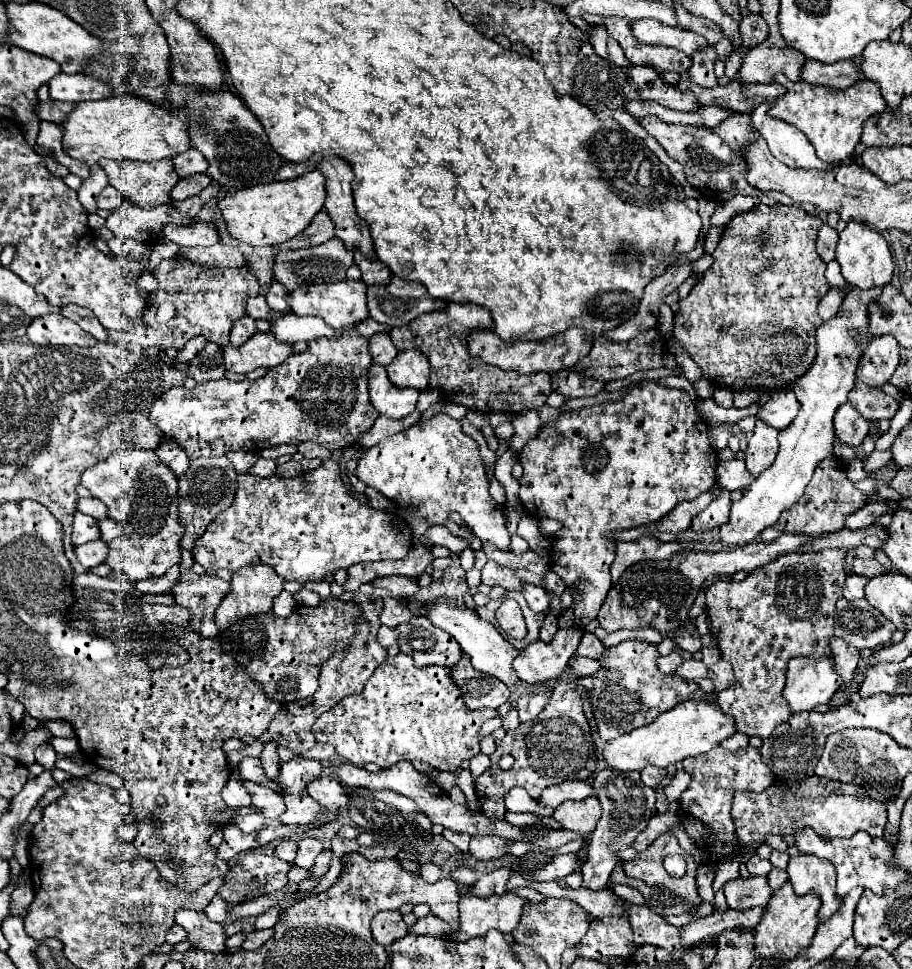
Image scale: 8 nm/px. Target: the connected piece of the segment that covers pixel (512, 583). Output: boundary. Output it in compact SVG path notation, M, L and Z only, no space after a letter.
M488 561L482 569L482 583L496 587L502 585L506 589L518 589L518 583L522 583L508 567L500 567L496 561Z

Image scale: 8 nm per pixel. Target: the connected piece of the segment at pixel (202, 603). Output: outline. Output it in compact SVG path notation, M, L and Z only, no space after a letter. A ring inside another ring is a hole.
M188 569L180 573L170 593L176 605L182 605L190 611L192 631L196 631L202 637L216 637L218 627L214 623L214 613L228 591L230 583L218 577L198 575L192 569Z

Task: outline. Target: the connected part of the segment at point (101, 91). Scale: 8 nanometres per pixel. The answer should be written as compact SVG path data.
M58 73L54 79L50 79L50 97L54 101L94 101L94 99L106 99L114 95L114 87L110 81L100 81L92 75L84 73Z

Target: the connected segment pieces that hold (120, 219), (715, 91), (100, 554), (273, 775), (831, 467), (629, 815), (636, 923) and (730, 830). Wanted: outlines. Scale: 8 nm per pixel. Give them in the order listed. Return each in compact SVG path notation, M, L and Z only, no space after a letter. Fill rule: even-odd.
M122 199L122 203L112 211L106 219L106 227L114 235L134 237L148 243L158 243L164 233L164 225L186 225L190 223L188 217L178 213L172 205L160 205L156 209L142 209L134 205L130 199Z
M682 73L680 81L678 81L678 89L684 91L684 93L692 91L698 99L698 105L718 105L722 109L736 111L736 113L752 113L759 104L765 101L762 97L746 99L742 95L742 83L738 83L736 79L732 79L726 87L718 85L718 87L706 89L698 87L696 83L690 83L688 73Z
M96 539L96 541L76 547L76 557L86 569L92 569L92 567L104 563L106 555L108 555L108 545L102 539Z
M270 741L270 743L264 745L264 751L260 755L260 761L262 761L262 767L266 771L266 777L270 777L270 779L278 779L278 771L280 771L280 757L278 757L276 747L278 745L274 745L274 741Z
M828 457L818 463L814 477L812 477L810 485L806 487L802 499L780 515L776 529L806 533L806 535L814 535L814 537L820 537L820 535L826 535L832 531L840 531L844 527L846 517L852 515L854 511L862 509L866 505L866 501L868 501L868 495L864 491L860 491L854 481L848 479L842 463L836 457Z
M600 771L592 779L594 793L602 805L602 817L590 835L590 847L588 847L588 859L582 865L582 887L590 891L600 891L608 887L608 877L616 863L620 861L618 851L624 851L632 847L636 837L646 829L652 811L654 811L654 801L656 793L654 789L646 787L640 779L638 771Z
M628 901L622 903L624 907L624 913L630 921L630 927L632 927L632 933L634 933L634 945L640 947L640 945L656 945L656 947L662 947L670 953L676 953L676 951L694 951L702 945L712 945L716 943L716 937L706 937L694 945L686 945L682 941L682 933L684 929L682 927L674 927L670 925L662 915L656 915L652 913L646 905L632 905Z
M716 745L706 755L698 757L686 757L682 761L684 769L692 775L692 783L682 793L680 803L682 811L704 821L714 831L718 843L714 847L708 847L708 853L712 853L712 861L722 861L726 857L732 857L734 853L734 825L730 819L730 807L732 807L732 795L734 791L762 791L774 783L772 771L762 763L760 751L752 745L746 745L738 751L726 751L722 745Z

